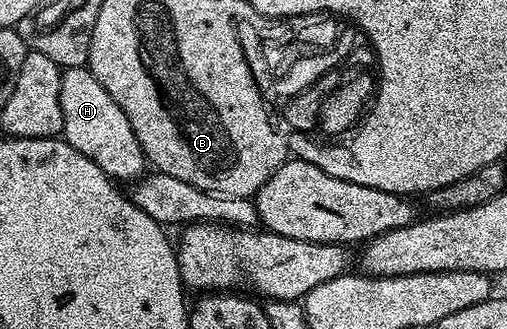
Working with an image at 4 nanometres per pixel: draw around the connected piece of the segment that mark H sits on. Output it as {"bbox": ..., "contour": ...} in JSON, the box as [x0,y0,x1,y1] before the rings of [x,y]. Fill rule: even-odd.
{"bbox":[59,67,147,182],"contour":[[[88,67],[62,71],[59,106],[63,106],[64,140],[79,150],[79,154],[91,158],[91,162],[95,162],[95,166],[99,166],[110,180],[133,182],[146,171],[147,161],[139,146],[139,138],[135,138],[135,130],[131,130],[131,122],[127,122],[127,114],[123,114],[119,102],[99,86],[99,78],[95,78]]]}

